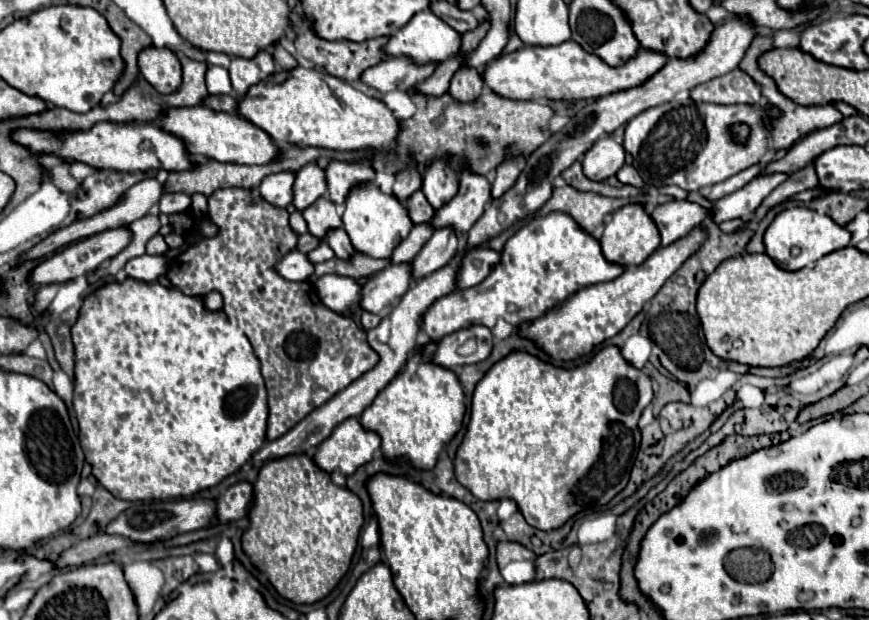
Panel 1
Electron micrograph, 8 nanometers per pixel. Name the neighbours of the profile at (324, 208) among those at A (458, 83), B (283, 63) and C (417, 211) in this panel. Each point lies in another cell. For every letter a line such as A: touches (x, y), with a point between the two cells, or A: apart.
A: apart
B: apart
C: apart

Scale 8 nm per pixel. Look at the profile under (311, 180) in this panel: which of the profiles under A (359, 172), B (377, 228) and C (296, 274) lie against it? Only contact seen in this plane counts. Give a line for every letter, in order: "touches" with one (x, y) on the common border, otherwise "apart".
A: touches (325, 180)
B: apart
C: apart

